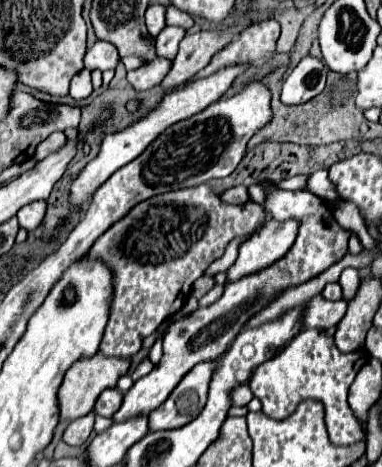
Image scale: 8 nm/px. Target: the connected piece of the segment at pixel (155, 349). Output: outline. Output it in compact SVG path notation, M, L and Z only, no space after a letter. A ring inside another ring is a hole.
M164 321L164 323L162 323L162 327L158 329L158 331L160 331L160 335L158 335L158 339L156 339L156 343L152 345L150 355L148 355L148 357L150 357L150 361L152 361L154 365L156 365L156 363L160 361L160 357L162 357L162 337L164 337L164 329L166 329L166 327L168 327L168 321Z

